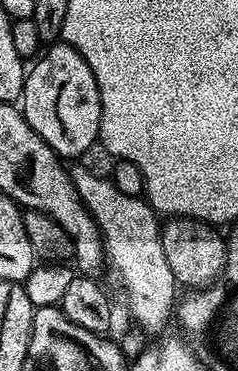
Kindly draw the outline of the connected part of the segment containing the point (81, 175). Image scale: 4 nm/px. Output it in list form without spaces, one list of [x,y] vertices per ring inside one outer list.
[[[73,163],[76,165],[69,167],[69,176],[74,182],[78,198],[94,218],[104,239],[106,272],[112,275],[113,282],[120,287],[129,314],[146,331],[152,332],[159,326],[164,311],[173,307],[178,291],[174,274],[170,272],[165,251],[162,250],[161,217],[147,199],[122,194],[122,190],[113,186],[111,179],[94,174],[80,163]]]

